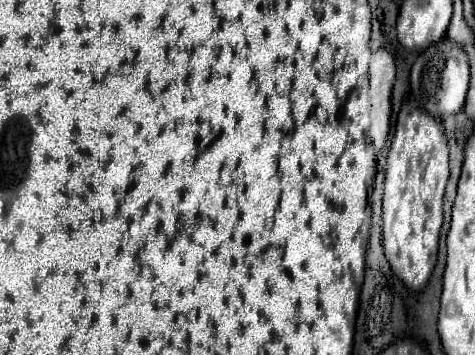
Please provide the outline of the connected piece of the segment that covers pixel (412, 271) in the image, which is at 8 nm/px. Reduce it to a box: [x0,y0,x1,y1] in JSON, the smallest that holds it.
[383,103,449,293]

